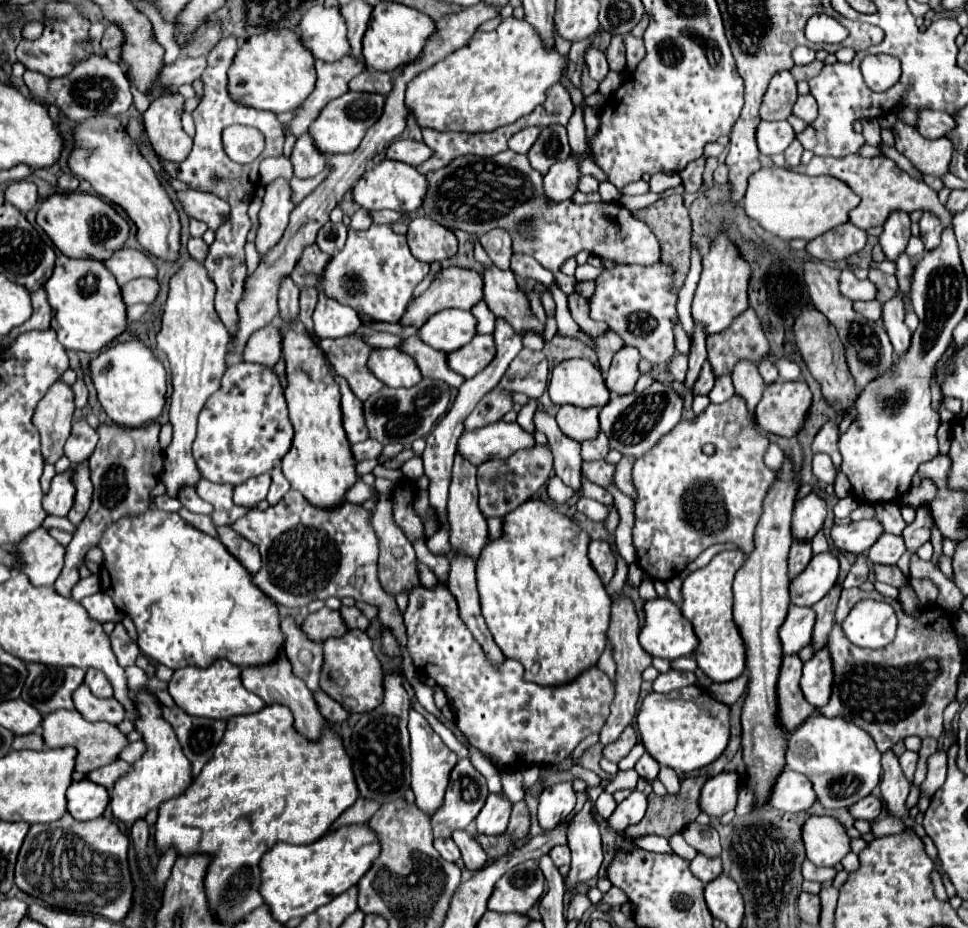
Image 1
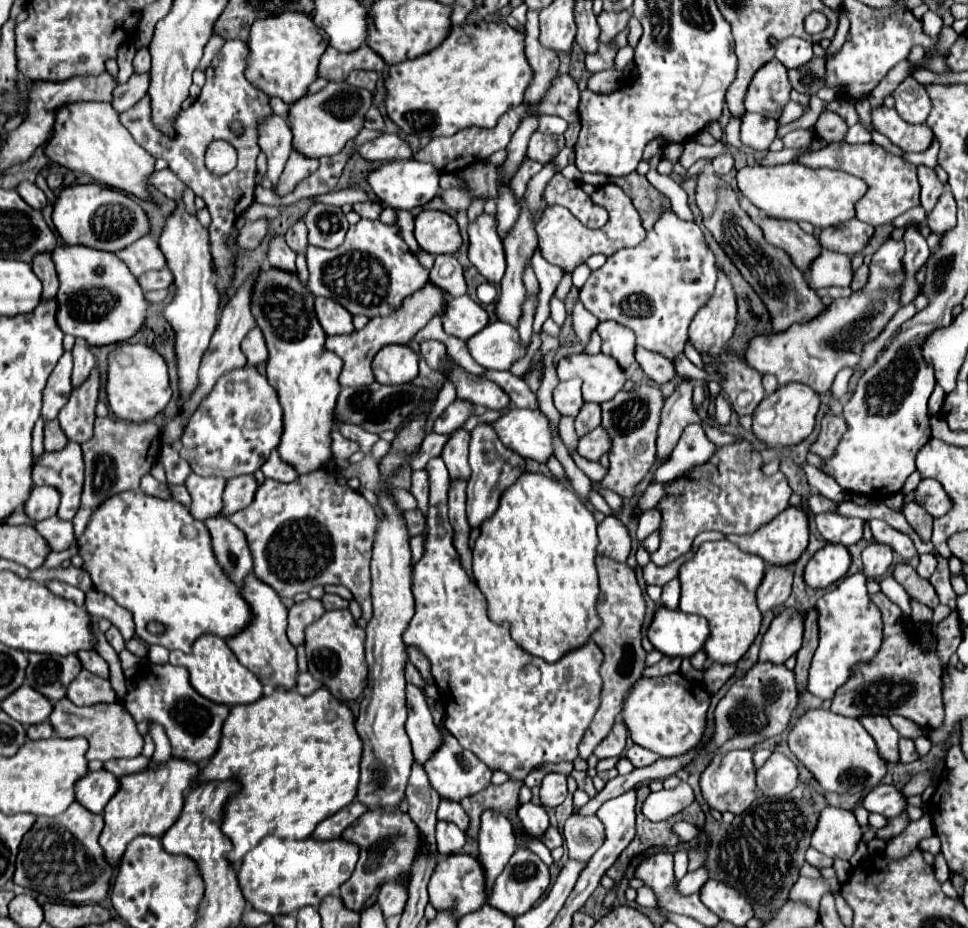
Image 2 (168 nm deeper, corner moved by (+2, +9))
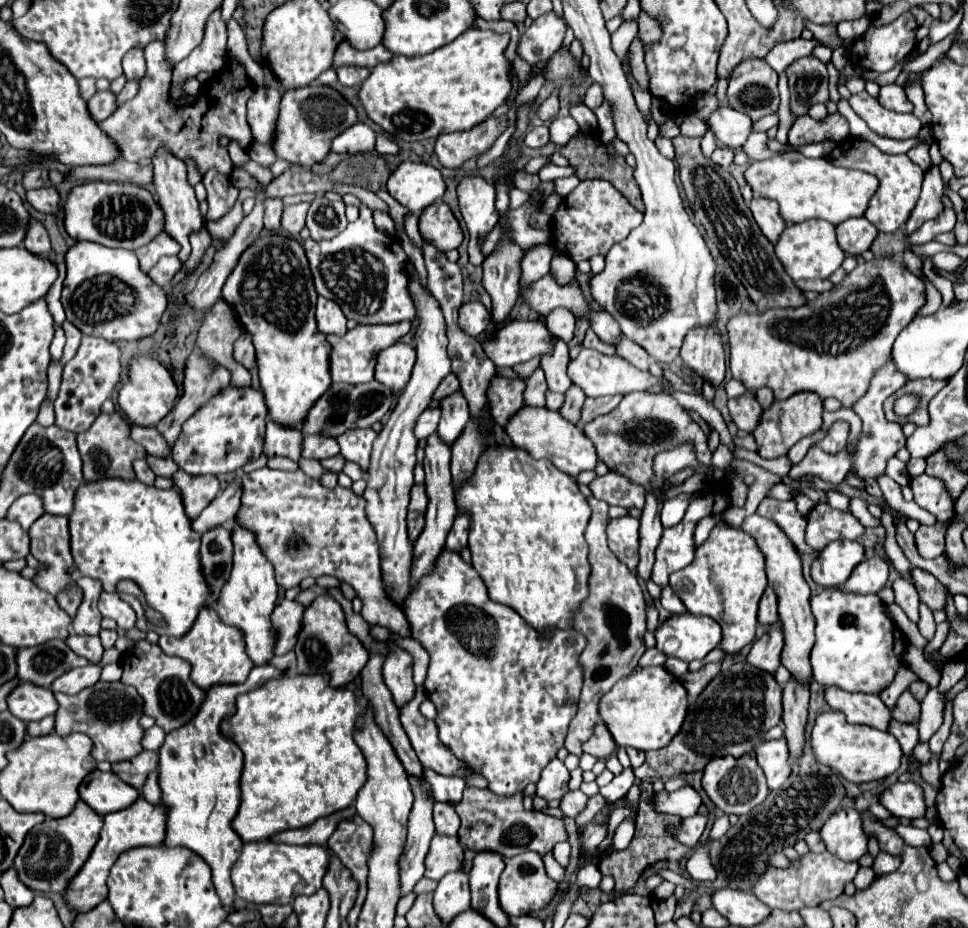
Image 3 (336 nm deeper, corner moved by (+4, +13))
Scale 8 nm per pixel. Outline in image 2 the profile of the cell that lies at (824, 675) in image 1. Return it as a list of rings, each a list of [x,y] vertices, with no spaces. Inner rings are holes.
[[[862,572],[844,578],[834,590],[826,592],[814,608],[818,612],[820,644],[812,658],[808,690],[818,698],[832,698],[834,692],[846,684],[846,678],[852,676],[854,666],[866,664],[878,654],[882,646],[882,614],[870,600]]]

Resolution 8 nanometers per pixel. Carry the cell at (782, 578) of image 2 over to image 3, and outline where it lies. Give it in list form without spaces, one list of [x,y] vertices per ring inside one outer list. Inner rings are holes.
[[[766,588],[762,598],[760,598],[760,608],[758,608],[758,620],[762,624],[772,624],[778,620],[778,596],[774,594],[772,588]]]

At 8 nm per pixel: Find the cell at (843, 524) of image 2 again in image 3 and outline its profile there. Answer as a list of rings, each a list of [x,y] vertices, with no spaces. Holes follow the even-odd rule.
[[[816,504],[806,520],[806,544],[818,552],[834,540],[856,540],[864,532],[864,526],[852,514],[834,510],[828,504]]]

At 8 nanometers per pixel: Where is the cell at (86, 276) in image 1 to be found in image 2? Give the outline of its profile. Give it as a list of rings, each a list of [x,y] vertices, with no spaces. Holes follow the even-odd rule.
[[[58,246],[52,260],[60,278],[56,320],[64,334],[84,338],[90,346],[104,346],[126,342],[144,326],[150,304],[136,276],[128,272],[116,254],[88,246]]]

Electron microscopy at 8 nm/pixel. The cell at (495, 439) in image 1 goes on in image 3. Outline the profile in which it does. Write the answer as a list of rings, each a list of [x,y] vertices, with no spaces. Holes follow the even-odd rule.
[[[522,406],[518,412],[512,414],[512,418],[506,424],[506,434],[510,436],[512,444],[516,448],[526,450],[532,458],[546,458],[550,460],[558,470],[578,476],[582,470],[592,470],[596,466],[596,450],[592,442],[584,436],[584,432],[568,422],[558,412],[552,412],[548,408],[534,408],[534,406]]]

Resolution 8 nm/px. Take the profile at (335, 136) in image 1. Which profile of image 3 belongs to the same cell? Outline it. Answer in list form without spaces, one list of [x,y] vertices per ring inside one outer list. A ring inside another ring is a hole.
[[[310,84],[304,88],[288,90],[282,94],[280,122],[276,130],[276,144],[272,144],[272,150],[286,162],[312,166],[324,160],[324,156],[330,152],[332,140],[346,128],[354,126],[356,122],[358,122],[356,108],[338,90],[330,86]]]

